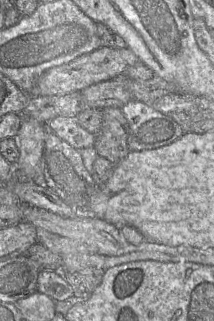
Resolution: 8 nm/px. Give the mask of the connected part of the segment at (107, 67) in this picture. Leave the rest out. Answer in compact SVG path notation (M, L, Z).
M101 46L90 53L77 57L71 62L45 71L36 81L33 96L65 95L81 91L88 86L124 75L128 67L138 62L138 57L128 47Z

